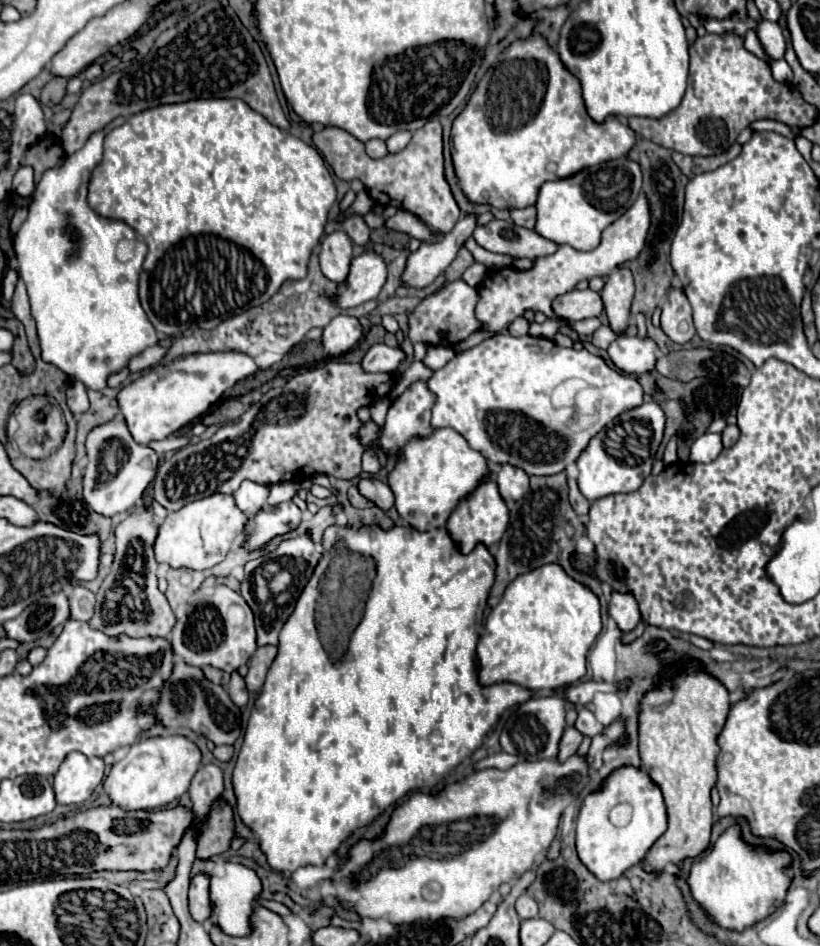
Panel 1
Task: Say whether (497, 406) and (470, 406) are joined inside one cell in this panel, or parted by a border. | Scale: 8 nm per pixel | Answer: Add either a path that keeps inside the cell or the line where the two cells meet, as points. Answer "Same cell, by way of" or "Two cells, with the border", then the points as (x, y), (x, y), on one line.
Same cell, by way of (470, 394)

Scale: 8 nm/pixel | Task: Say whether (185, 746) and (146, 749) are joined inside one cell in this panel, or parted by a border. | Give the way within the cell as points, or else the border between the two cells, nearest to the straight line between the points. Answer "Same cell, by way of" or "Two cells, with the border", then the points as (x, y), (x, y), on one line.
Same cell, by way of (165, 746)

